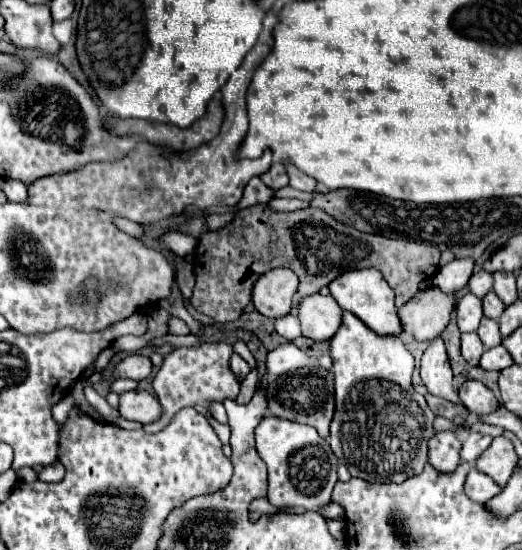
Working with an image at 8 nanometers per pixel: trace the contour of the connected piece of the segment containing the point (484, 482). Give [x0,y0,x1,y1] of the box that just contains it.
[465,467,501,503]

